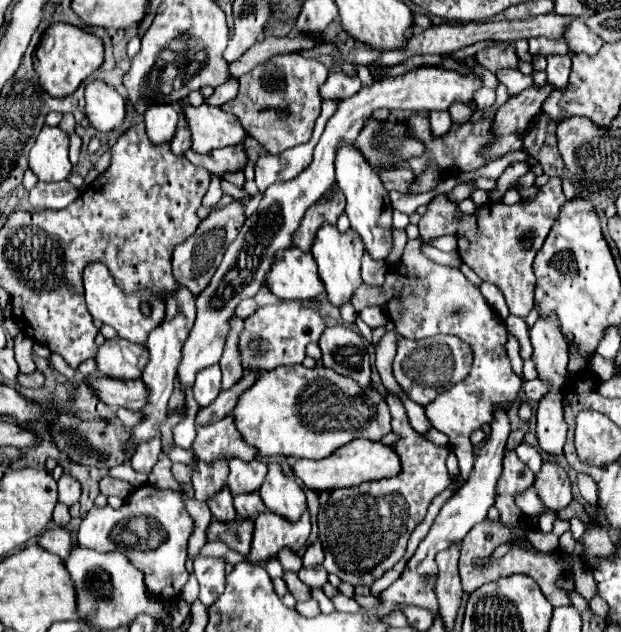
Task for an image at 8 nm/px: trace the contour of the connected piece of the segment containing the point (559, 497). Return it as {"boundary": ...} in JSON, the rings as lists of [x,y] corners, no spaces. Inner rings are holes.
{"boundary":[[[542,462],[540,472],[536,474],[536,480],[532,484],[538,498],[552,510],[562,510],[570,504],[570,480],[566,470],[556,462]]]}

